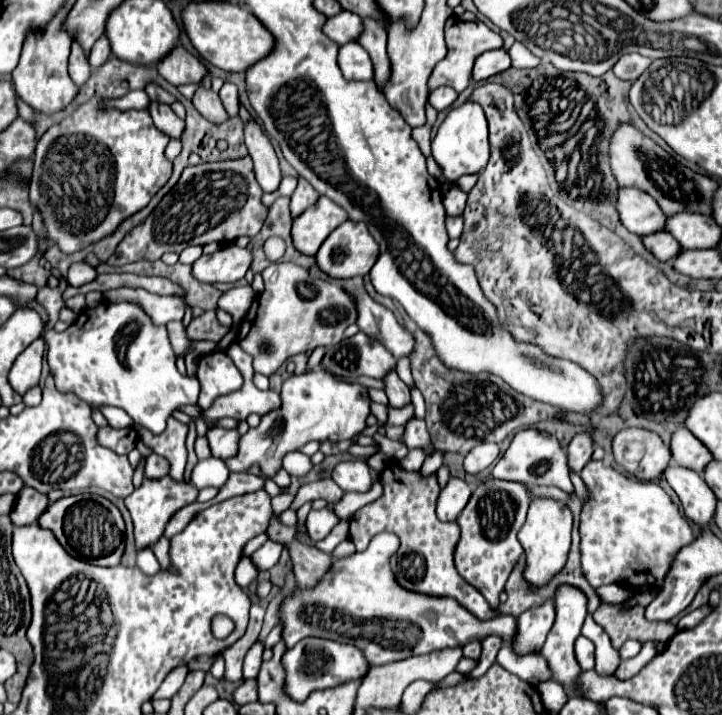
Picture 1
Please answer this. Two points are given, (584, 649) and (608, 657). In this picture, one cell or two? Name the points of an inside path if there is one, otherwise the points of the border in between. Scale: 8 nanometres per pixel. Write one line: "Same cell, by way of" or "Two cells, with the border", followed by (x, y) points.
Two cells, with the border (581, 635), (584, 635), (585, 637), (587, 637), (587, 639), (590, 639), (593, 642), (593, 645), (595, 645), (596, 665), (594, 670)

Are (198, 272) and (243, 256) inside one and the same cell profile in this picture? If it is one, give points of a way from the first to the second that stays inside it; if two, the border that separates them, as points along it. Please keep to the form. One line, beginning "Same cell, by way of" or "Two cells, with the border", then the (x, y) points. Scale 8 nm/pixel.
Same cell, by way of (227, 255)

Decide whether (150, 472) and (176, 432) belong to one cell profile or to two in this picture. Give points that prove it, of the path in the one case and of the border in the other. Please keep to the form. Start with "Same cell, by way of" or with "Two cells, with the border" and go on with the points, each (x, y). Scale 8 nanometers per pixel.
Two cells, with the border (154, 452), (168, 459), (168, 462), (170, 463), (169, 476)

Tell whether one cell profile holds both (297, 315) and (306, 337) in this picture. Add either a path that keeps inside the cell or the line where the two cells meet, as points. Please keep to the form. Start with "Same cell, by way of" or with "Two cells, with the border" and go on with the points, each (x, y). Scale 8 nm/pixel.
Same cell, by way of (305, 326)

